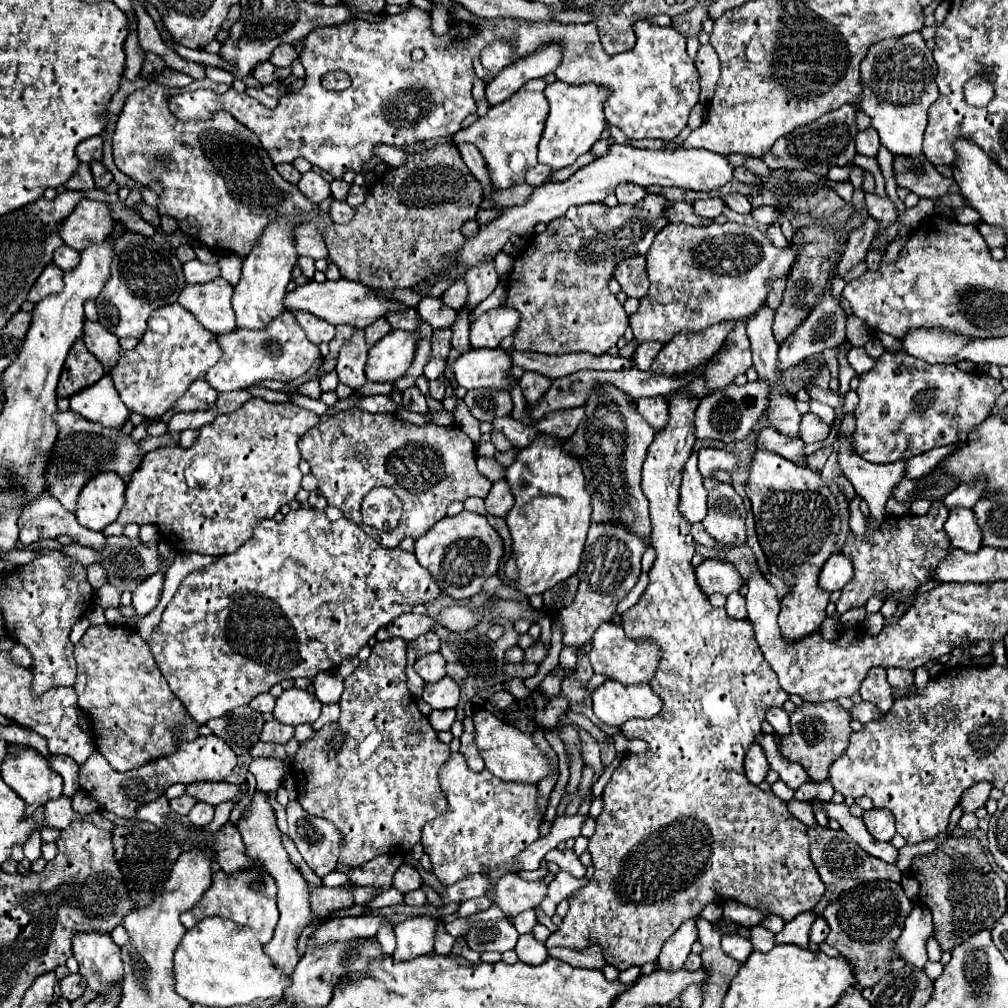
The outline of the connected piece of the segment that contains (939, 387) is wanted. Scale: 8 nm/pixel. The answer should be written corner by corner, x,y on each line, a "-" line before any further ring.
884,352
876,366
860,374
858,386
860,404
854,410
856,414
856,452
874,464
890,464
896,460
908,460
912,456
924,454
938,446
948,446
956,442
966,442
970,430
978,428
990,414
996,398
1002,394
1002,386
986,372
962,372
954,364
926,364
916,360
906,352

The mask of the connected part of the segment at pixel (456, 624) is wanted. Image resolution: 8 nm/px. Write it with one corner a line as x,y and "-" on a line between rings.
454,604
450,608
444,608
438,622
448,628
450,632
466,632
470,628
474,628
480,618
482,618
482,610
470,610
468,606
460,606
460,604

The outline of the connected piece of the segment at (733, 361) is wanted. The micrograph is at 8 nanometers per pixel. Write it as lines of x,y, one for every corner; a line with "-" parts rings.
738,322
736,328
730,332
726,344
722,346
720,356
706,368
704,378
710,390
720,390
726,384
732,384
734,376
746,372
752,366
752,352
750,342
744,330
744,322

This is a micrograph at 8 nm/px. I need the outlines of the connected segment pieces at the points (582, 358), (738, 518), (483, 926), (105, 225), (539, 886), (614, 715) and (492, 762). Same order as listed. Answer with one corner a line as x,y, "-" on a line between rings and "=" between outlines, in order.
512,350
514,364
522,366
524,370
540,372
548,378
562,378
578,370
626,370
634,366
632,358
610,356
610,354
564,354
564,356
548,356
536,352
516,352
=
720,484
718,488
710,490
708,494
708,516
704,518
706,532
722,546
722,548
736,548
746,542
746,508
738,492
728,486
=
504,918
504,920
490,920
490,922
474,922
466,934
466,942
476,952
506,952
516,946
518,932
516,928
=
82,200
76,210
60,224
60,238
82,252
88,244
100,244
114,230
112,208
106,202
=
550,872
538,882
526,882
518,874
506,874
496,884
496,906
504,914
518,916
524,910
538,908
548,892
548,881
554,878
=
606,680
592,692
594,714
608,726
620,728
630,718
652,718
662,710
662,700
648,684
624,686
=
480,710
474,716
474,726
476,726
476,746
486,762
486,768
494,774
500,776
502,780
512,780
512,782
540,782
546,774
550,774
548,760
540,754
538,746
532,740
532,734
524,734
512,724
496,718
488,710

